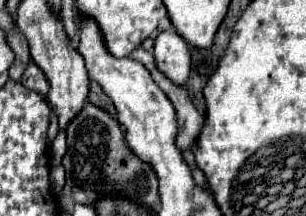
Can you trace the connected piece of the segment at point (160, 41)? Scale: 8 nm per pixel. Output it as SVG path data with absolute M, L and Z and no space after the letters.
M171 26L155 38L155 62L159 70L177 84L185 84L191 70L191 58L189 58L189 44L177 34L177 30Z

